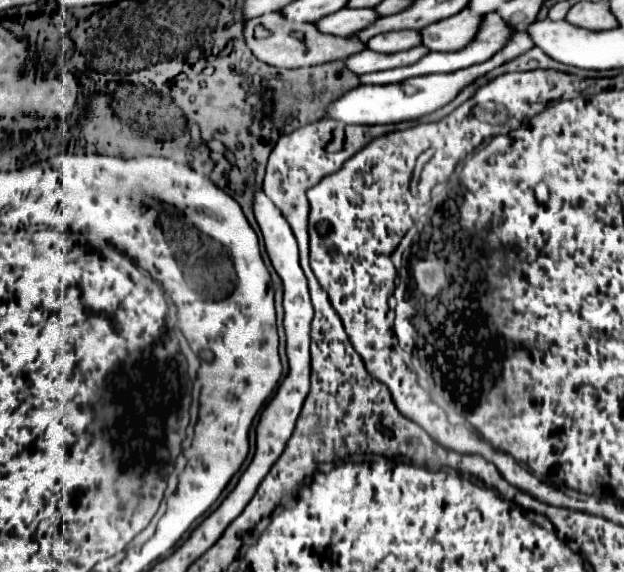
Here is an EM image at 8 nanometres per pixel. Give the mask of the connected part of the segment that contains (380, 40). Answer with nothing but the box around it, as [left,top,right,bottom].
[368,30,420,54]

